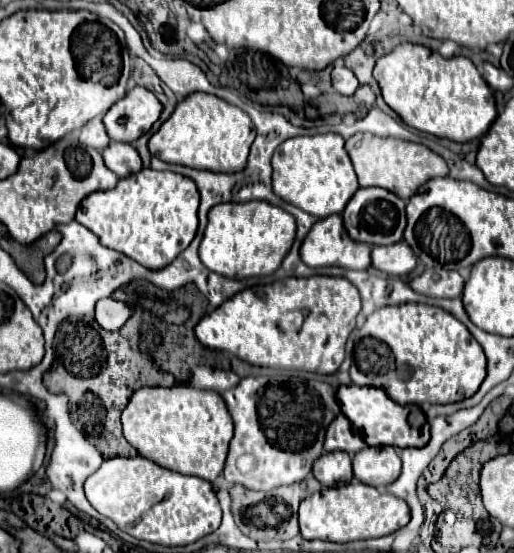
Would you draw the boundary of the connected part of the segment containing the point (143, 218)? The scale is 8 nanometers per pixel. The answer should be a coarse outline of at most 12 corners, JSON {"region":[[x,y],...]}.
{"region":[[142,168],[76,220],[150,270],[198,230],[192,180]]}

